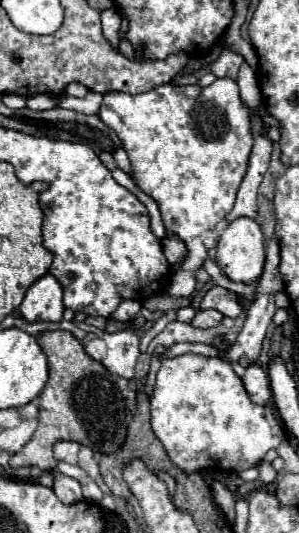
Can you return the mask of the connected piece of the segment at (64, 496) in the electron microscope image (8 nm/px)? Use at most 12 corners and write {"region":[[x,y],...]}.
{"region":[[56,474],[54,492],[64,504],[84,500],[80,482]]}

